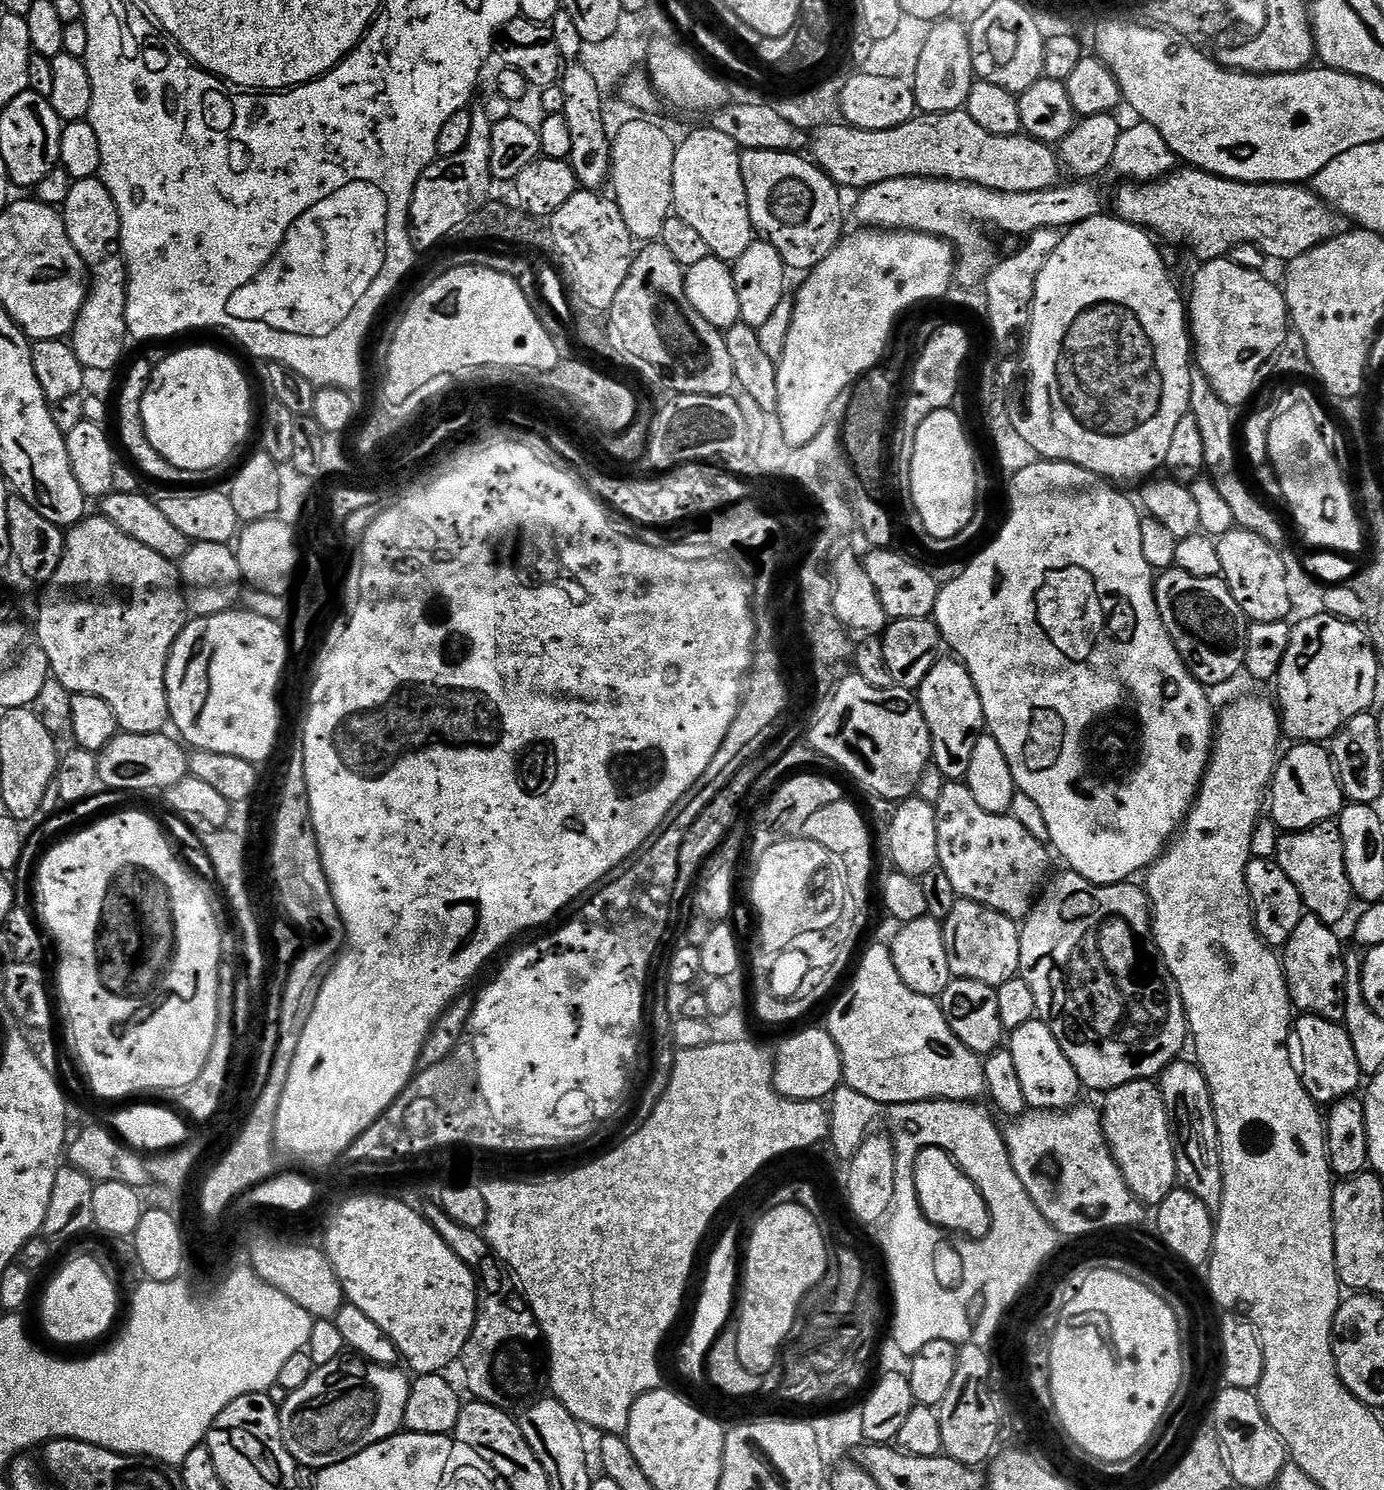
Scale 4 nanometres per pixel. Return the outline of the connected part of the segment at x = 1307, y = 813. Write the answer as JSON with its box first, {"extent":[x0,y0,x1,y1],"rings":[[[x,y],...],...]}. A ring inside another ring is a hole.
{"extent":[1270,742,1346,833],"rings":[[[1296,742],[1291,746],[1293,748],[1285,756],[1283,753],[1279,757],[1270,785],[1270,818],[1285,833],[1301,832],[1316,824],[1335,821],[1346,803],[1336,768],[1332,765],[1331,751],[1320,742]]]}

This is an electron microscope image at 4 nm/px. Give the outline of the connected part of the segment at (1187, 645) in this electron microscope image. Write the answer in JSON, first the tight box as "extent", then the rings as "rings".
{"extent":[1154,566,1250,686],"rings":[[[1175,566],[1161,571],[1155,577],[1154,583],[1158,614],[1178,650],[1178,654],[1184,660],[1188,673],[1199,684],[1205,686],[1224,684],[1227,680],[1234,679],[1236,675],[1241,675],[1246,658],[1246,630],[1250,621],[1247,616],[1242,614],[1242,606],[1238,606],[1238,602],[1234,602],[1234,594],[1230,594],[1228,583],[1220,576],[1198,578],[1194,574],[1186,574]]]}

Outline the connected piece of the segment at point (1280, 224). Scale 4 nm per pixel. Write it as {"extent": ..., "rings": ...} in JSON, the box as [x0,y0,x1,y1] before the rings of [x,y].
{"extent":[1115,166,1342,262],"rings":[[[1184,166],[1162,180],[1124,182],[1121,185],[1116,192],[1115,215],[1128,224],[1136,224],[1155,234],[1161,241],[1164,239],[1172,244],[1185,244],[1192,248],[1200,262],[1227,257],[1239,244],[1258,246],[1258,250],[1262,250],[1269,261],[1287,262],[1339,236],[1342,231],[1341,217],[1324,203],[1323,196],[1311,187],[1300,184],[1243,184],[1241,180],[1226,180],[1222,176],[1213,176],[1211,172]]]}

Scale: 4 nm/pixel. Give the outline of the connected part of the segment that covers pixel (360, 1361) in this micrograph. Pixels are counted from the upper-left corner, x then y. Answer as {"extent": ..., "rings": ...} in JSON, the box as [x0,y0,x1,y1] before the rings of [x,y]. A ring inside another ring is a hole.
{"extent":[279,1358,409,1470],"rings":[[[341,1358],[316,1369],[310,1374],[310,1378],[306,1378],[306,1386],[298,1386],[298,1390],[290,1392],[286,1402],[279,1407],[286,1450],[290,1450],[301,1469],[319,1470],[338,1462],[346,1462],[354,1458],[354,1454],[401,1431],[408,1401],[409,1377],[404,1377],[396,1366],[370,1364],[363,1358],[348,1359]]]}

